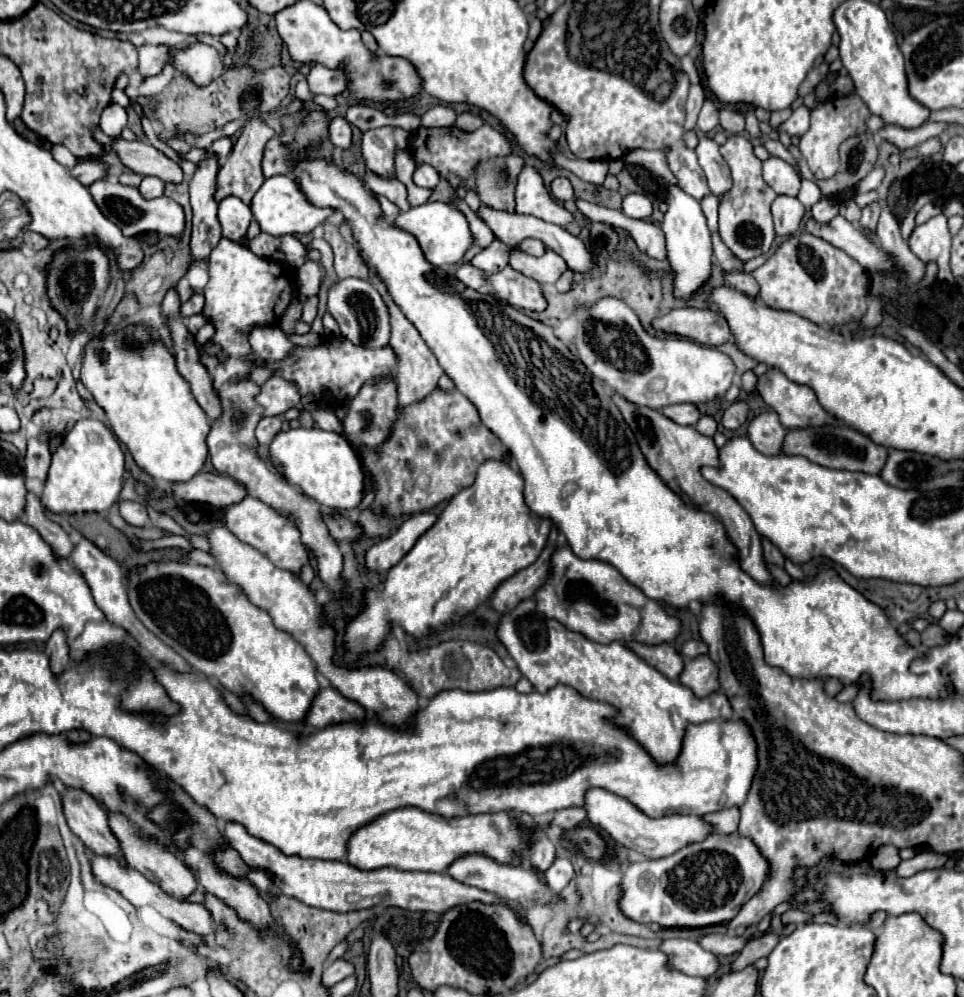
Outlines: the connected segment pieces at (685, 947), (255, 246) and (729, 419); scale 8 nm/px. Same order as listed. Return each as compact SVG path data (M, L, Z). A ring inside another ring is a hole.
M666 939L660 951L668 955L670 967L694 977L712 977L720 969L718 957L692 939Z
M260 233L248 243L248 249L252 253L256 253L258 257L266 257L266 259L270 259L278 251L278 247L280 247L280 239L274 235L266 235L266 233Z
M736 401L732 403L726 411L724 411L724 417L722 417L722 425L726 429L736 429L740 427L742 423L746 423L748 419L748 403L746 401Z

